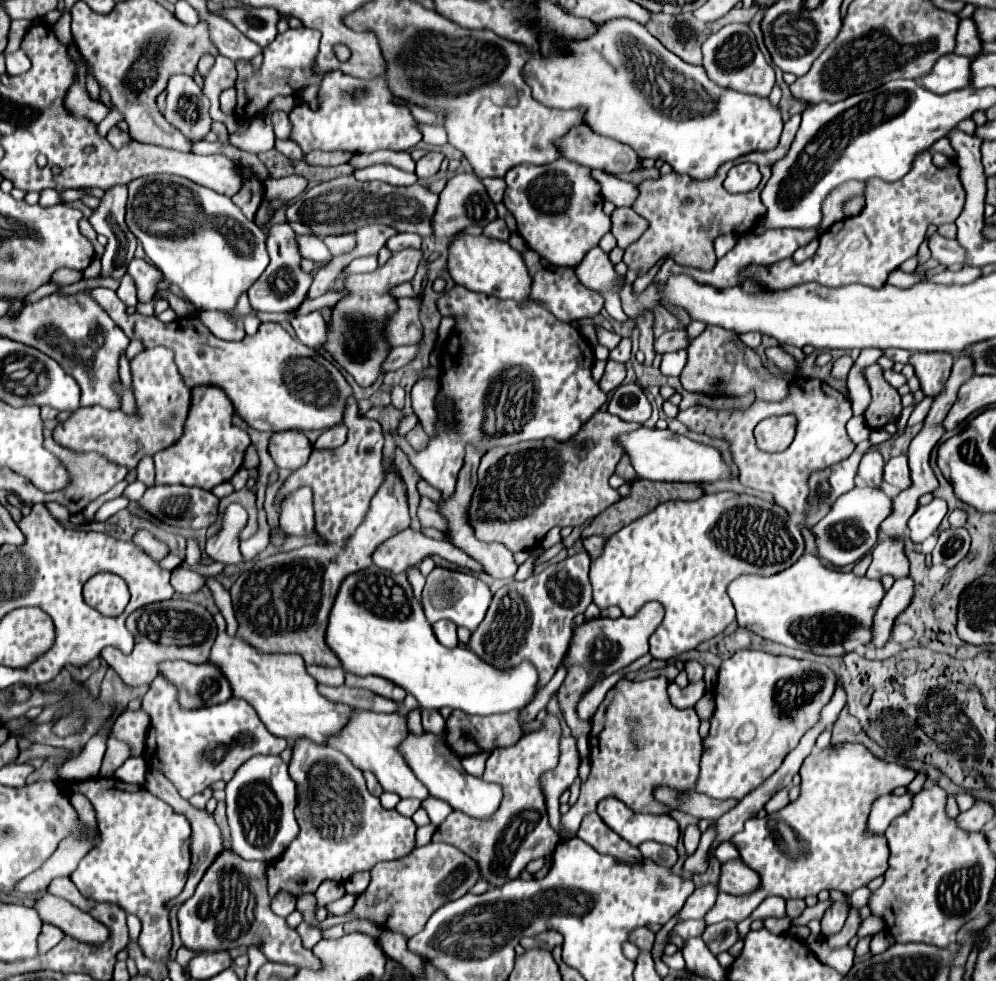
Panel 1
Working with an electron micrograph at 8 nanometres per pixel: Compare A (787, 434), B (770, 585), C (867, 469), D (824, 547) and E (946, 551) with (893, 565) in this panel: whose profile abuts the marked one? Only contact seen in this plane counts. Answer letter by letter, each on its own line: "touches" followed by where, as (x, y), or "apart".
A: apart
B: touches (872, 578)
C: apart
D: touches (874, 546)
E: apart

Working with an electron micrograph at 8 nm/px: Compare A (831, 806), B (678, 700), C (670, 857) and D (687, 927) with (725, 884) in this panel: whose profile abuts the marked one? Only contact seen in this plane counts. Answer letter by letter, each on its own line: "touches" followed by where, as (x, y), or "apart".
A: touches (751, 891)
B: apart
C: apart
D: apart

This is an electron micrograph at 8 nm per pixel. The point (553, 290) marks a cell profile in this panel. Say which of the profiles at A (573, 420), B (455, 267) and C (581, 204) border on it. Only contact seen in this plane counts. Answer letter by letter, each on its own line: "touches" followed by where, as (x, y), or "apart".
A: touches (549, 311)
B: touches (529, 274)
C: touches (547, 261)

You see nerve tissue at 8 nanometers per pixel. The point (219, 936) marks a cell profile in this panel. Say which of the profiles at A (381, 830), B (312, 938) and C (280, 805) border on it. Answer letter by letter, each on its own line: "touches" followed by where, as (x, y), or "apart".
A: touches (266, 881)
B: touches (301, 940)
C: touches (247, 859)

